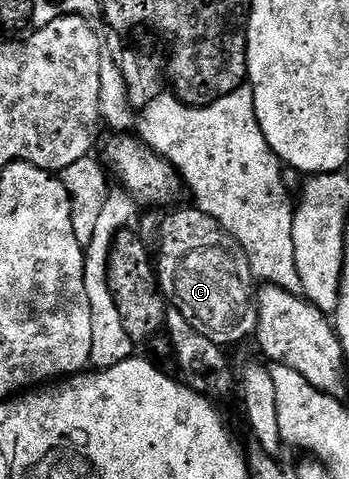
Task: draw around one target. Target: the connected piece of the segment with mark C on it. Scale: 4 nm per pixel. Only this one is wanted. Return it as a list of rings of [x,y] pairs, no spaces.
[[[175,213],[162,220],[157,236],[157,244],[159,243],[159,255],[157,251],[157,274],[159,277],[159,285],[163,288],[163,298],[167,300],[168,304],[174,310],[181,313],[181,317],[185,317],[185,321],[189,321],[189,325],[193,325],[193,329],[197,329],[197,333],[205,333],[205,337],[209,337],[209,341],[219,344],[220,347],[227,349],[230,348],[230,343],[239,343],[242,339],[251,339],[257,329],[257,321],[259,320],[258,314],[253,313],[253,287],[251,291],[251,283],[253,284],[253,276],[251,273],[251,266],[245,257],[245,253],[241,249],[241,245],[237,240],[228,232],[220,227],[217,221],[213,221],[213,217],[208,215],[200,215],[192,213],[192,215],[182,216]]]

